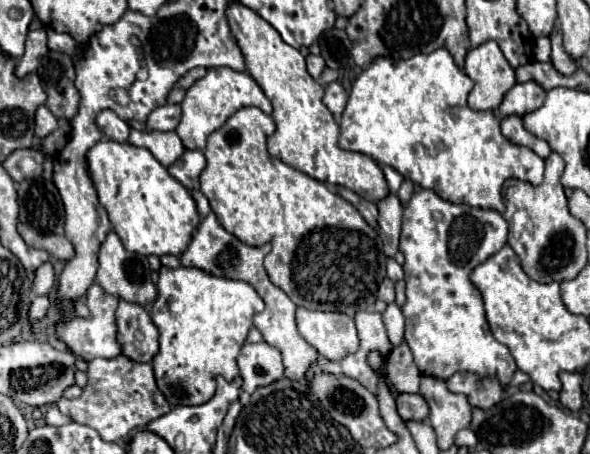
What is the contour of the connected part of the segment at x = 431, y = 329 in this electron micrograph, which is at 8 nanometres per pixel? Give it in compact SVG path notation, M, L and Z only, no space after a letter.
M418 190L408 204L404 204L400 252L406 256L404 280L406 280L406 306L402 308L406 318L406 334L414 360L422 374L448 380L454 372L474 372L478 376L498 376L502 388L508 388L514 372L518 370L510 350L500 344L488 326L482 294L470 280L470 272L498 252L508 240L508 224L496 210L474 208L466 204L454 204L444 200L434 190Z

